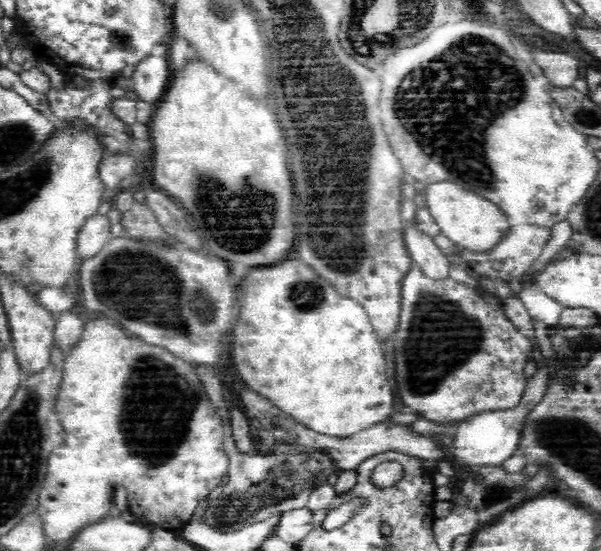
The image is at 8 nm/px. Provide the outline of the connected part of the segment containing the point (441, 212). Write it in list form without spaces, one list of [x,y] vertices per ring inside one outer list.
[[[439,182],[426,187],[424,193],[426,208],[432,213],[442,233],[450,237],[459,249],[468,249],[474,253],[492,252],[513,227],[509,223],[509,216],[497,204],[478,196],[475,191],[464,190],[449,182]]]

